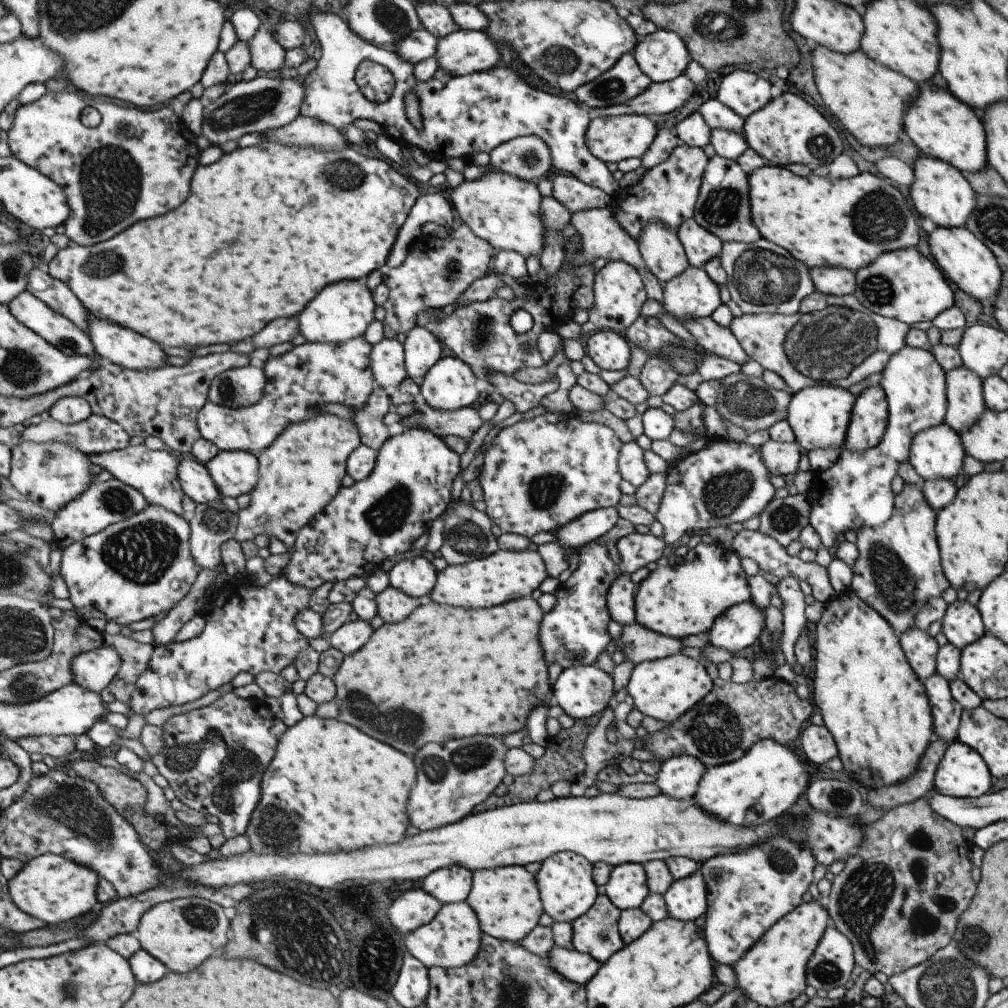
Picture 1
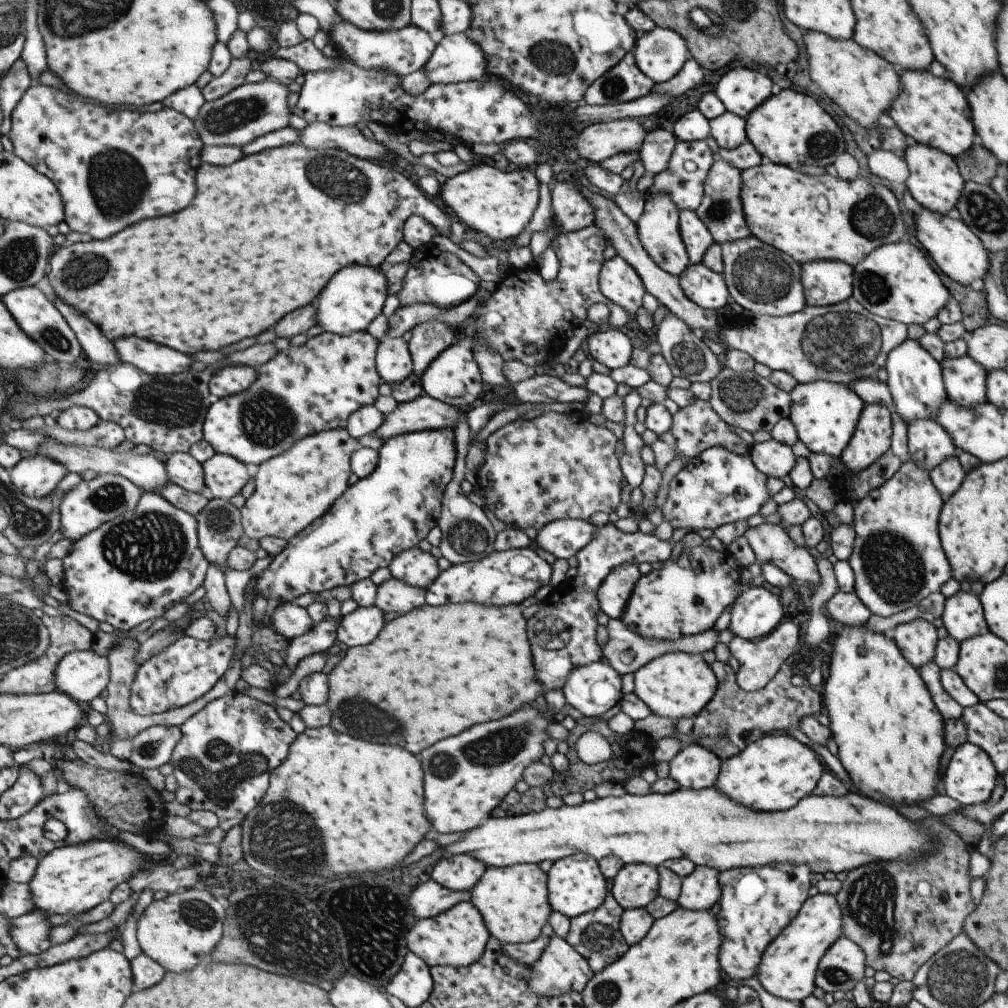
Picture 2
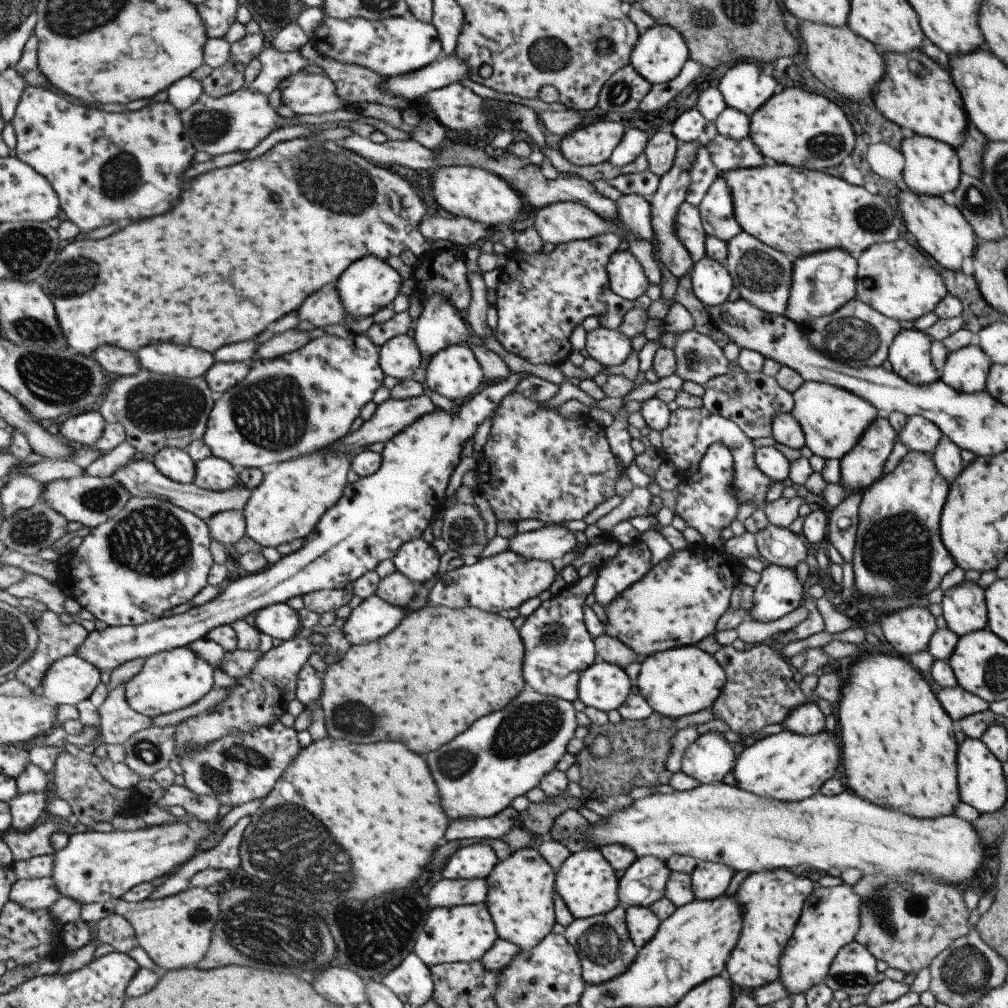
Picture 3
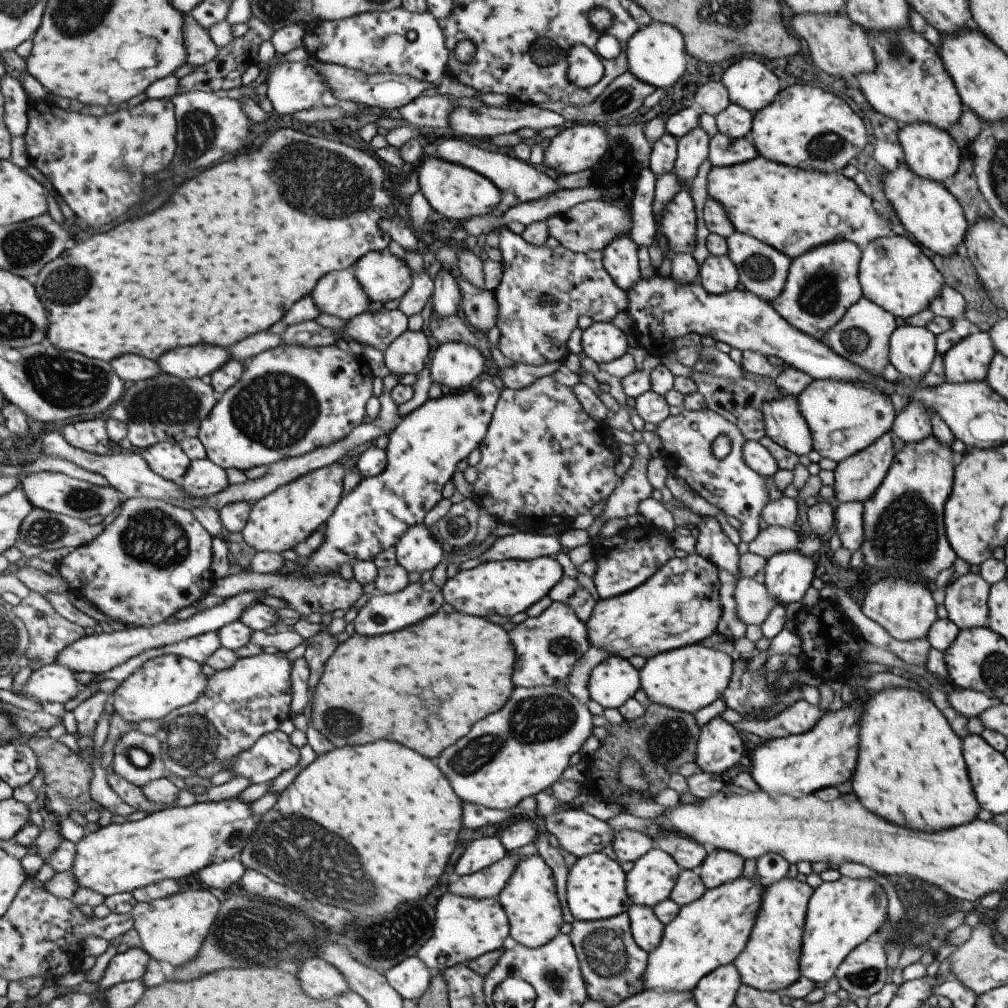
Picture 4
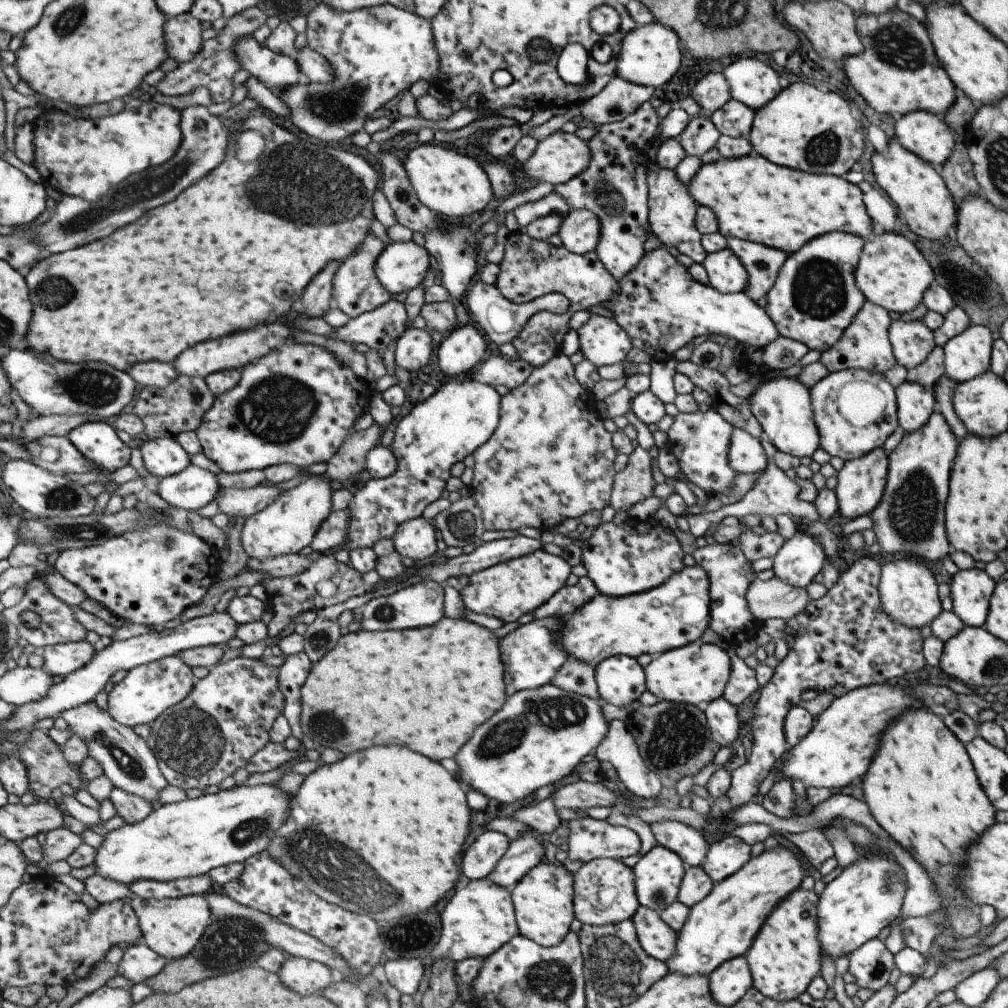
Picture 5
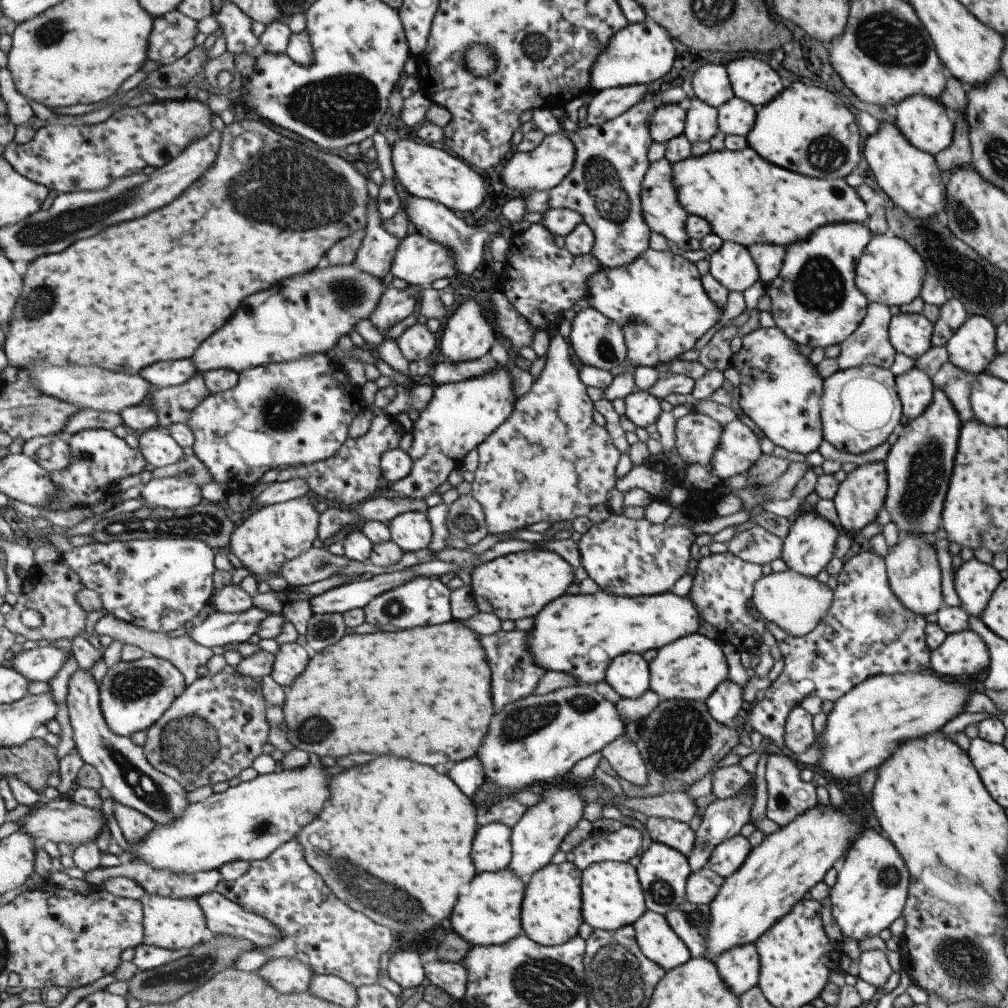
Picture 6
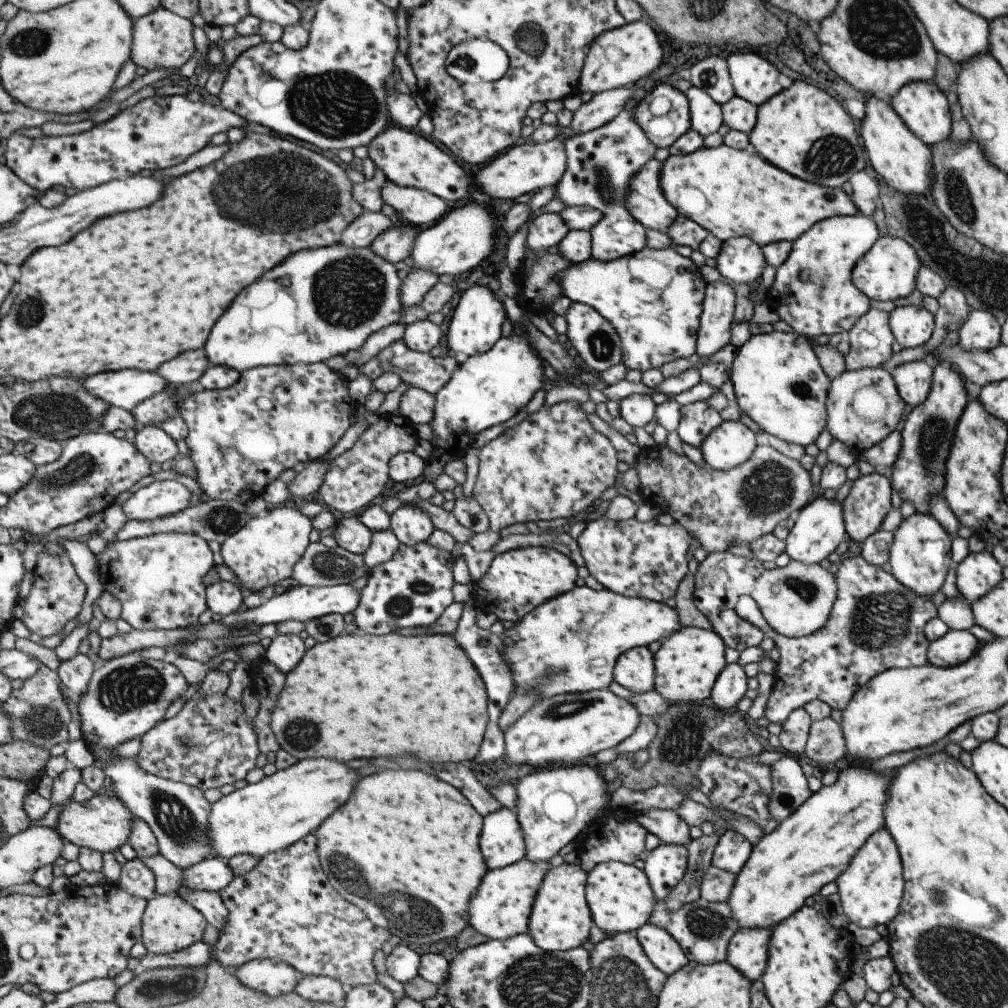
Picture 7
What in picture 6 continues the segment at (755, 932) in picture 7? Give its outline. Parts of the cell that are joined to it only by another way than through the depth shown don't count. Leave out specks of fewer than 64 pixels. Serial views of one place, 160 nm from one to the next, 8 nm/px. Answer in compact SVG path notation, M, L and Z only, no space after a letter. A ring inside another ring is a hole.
M747 943L723 951L714 962L723 982L739 996L758 983L758 958L754 943Z

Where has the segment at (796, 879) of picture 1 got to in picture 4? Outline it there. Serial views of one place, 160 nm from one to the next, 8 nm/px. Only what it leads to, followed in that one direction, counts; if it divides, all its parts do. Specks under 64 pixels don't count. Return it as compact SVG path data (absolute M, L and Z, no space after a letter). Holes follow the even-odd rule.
M791 878L763 886L753 929L743 950L733 960L733 966L743 985L759 991L779 993L800 978L797 970L799 948L807 900L811 897L811 892L812 889L805 882Z

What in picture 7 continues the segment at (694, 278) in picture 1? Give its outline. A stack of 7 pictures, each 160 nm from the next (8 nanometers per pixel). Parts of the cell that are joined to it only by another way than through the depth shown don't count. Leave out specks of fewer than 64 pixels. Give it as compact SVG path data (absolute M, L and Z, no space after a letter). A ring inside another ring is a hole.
M743 236L723 241L715 262L717 272L732 286L753 284L766 266L760 247Z

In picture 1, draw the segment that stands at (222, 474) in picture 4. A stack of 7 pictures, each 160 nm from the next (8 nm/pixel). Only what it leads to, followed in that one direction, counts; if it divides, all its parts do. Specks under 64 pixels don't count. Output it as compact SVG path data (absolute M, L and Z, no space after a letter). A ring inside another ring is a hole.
M221 451L206 466L223 497L252 494L261 480L259 458L251 452Z

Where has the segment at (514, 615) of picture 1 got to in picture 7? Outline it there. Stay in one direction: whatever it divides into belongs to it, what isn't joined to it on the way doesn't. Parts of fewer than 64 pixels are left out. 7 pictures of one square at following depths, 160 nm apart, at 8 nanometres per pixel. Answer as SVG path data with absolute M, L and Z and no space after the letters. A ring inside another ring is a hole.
M364 632L346 634L329 640L327 643L317 643L307 650L303 661L286 676L285 689L277 700L277 708L273 712L271 727L282 749L293 754L299 761L307 758L335 758L341 763L351 762L357 758L377 758L377 756L403 756L413 754L427 762L453 762L470 764L482 750L489 726L489 698L486 683L479 673L473 660L467 656L463 646L455 640L454 634L423 634L422 636L403 636L397 632L385 635L371 635Z

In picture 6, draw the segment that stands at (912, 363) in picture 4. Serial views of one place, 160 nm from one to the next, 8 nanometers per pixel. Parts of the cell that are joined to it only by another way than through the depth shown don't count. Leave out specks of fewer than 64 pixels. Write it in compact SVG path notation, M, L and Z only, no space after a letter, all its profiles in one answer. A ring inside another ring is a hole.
M899 313L888 322L888 339L895 352L915 360L930 347L932 322L923 313Z

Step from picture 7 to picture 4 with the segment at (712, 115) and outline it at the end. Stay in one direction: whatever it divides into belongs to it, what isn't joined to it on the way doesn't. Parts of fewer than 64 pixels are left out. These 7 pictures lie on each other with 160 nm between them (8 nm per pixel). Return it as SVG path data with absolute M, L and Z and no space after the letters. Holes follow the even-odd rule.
M695 127L676 140L676 158L673 174L681 182L682 189L688 189L696 175L698 167L708 158L709 136L700 128Z

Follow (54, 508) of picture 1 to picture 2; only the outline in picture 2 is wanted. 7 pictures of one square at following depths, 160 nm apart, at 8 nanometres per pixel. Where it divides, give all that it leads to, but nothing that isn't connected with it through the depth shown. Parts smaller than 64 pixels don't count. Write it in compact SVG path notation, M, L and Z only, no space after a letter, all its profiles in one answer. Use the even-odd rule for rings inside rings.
M35 453L23 458L10 474L17 490L29 497L46 498L69 472L69 468L55 462L55 458Z

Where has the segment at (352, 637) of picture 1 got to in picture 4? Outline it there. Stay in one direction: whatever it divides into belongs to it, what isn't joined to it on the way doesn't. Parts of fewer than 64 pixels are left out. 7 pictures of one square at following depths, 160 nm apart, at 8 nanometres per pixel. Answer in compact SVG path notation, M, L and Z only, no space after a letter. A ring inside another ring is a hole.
M428 581L426 584L423 582L411 583L407 586L403 592L397 592L397 594L374 594L369 599L362 609L359 610L356 618L354 619L355 631L361 636L377 636L377 634L387 634L387 632L397 632L397 630L403 630L407 626L414 626L417 622L437 614L439 610L442 610L444 598L442 596L442 588L435 586L435 582Z

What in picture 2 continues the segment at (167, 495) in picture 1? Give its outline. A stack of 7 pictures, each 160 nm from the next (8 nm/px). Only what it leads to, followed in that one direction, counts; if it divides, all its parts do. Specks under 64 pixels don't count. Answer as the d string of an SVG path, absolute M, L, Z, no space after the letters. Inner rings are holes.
M47 442L47 444L43 444L43 446L39 446L37 453L43 454L43 456L49 456L49 458L55 458L55 462L65 464L70 472L79 474L85 472L85 470L92 470L99 475L117 474L125 476L135 486L140 486L144 493L157 494L171 482L166 462L161 462L153 454L138 455L129 451L113 452L113 450L98 447L65 446L65 444L59 444L59 442Z

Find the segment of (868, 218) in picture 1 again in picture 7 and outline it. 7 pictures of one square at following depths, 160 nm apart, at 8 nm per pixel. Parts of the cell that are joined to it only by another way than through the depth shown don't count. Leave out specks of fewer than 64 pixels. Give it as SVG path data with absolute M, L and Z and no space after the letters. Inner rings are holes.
M723 143L717 147L702 147L685 156L669 156L659 172L659 187L677 215L695 222L721 243L741 236L749 238L759 247L780 241L793 242L816 222L828 217L860 213L840 187L830 188L793 178L791 174L785 174L762 160L750 147L733 149Z

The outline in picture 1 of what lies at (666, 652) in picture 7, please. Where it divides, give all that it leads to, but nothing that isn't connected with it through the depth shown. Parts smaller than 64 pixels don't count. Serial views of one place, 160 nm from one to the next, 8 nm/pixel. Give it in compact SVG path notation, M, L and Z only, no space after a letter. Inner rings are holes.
M680 653L635 664L626 686L628 700L633 702L635 710L666 723L673 722L683 712L690 710L711 688L712 680L698 660Z

